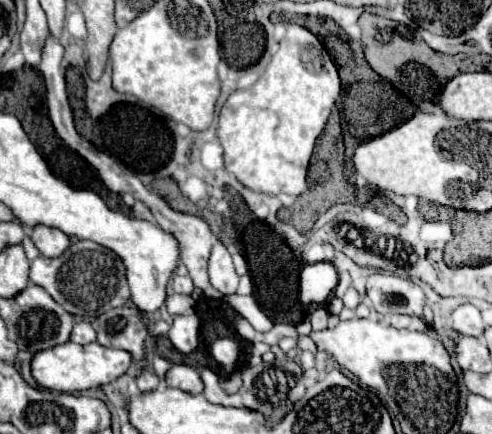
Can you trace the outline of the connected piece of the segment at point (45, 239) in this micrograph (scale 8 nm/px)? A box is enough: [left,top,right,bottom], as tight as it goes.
[31,226,69,258]

